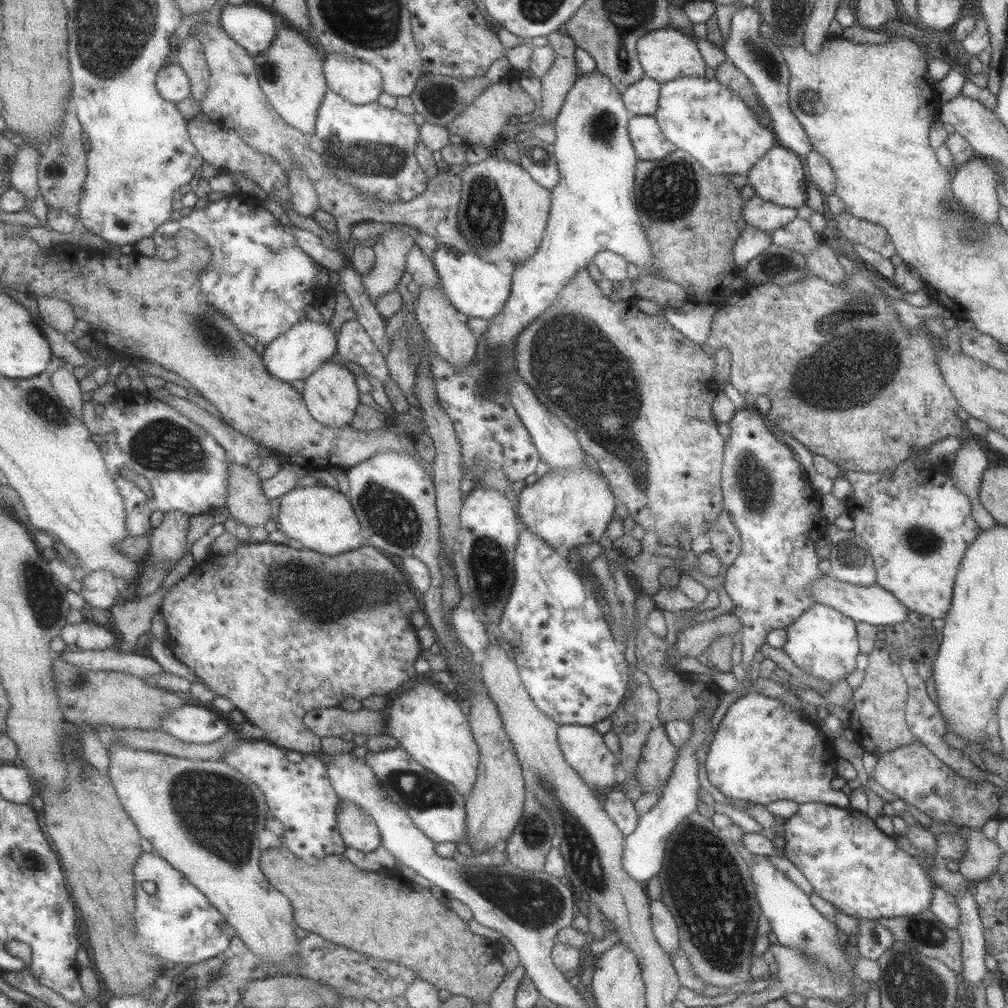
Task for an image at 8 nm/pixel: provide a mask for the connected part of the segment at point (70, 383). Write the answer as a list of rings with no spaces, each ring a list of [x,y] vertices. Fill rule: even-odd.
[[[72,366],[69,368],[59,367],[56,371],[50,374],[51,384],[54,391],[57,393],[62,405],[72,414],[77,420],[81,420],[81,391],[79,391],[78,380],[71,373]]]

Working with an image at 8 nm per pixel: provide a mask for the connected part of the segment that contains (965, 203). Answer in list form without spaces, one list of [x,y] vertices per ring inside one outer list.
[[[975,157],[964,162],[958,168],[954,168],[951,178],[951,193],[965,212],[978,218],[980,222],[989,224],[997,221],[997,210],[1000,205],[997,193],[995,193],[997,182],[999,182],[999,175],[990,165],[990,161],[986,158]]]

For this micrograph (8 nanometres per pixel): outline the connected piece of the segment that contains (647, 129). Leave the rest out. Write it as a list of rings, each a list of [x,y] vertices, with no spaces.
[[[633,115],[628,135],[638,160],[659,160],[676,149],[663,136],[653,116]]]

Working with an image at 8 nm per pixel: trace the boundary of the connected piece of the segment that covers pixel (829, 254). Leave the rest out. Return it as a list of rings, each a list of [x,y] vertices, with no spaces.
[[[819,240],[818,245],[809,254],[805,254],[805,258],[814,276],[831,284],[840,284],[844,282],[846,274],[839,265],[836,255],[836,252]]]

